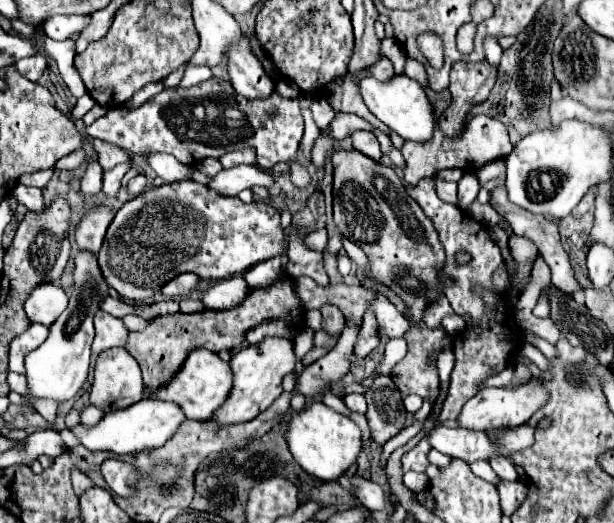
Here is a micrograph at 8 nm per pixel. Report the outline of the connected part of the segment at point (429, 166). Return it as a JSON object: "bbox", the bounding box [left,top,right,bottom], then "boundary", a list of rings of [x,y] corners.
{"bbox":[400,115,514,185],"boundary":[[[476,115],[476,117],[468,119],[466,129],[458,139],[444,137],[440,133],[440,129],[436,127],[436,137],[432,137],[432,141],[426,141],[426,143],[406,141],[404,147],[400,149],[404,153],[404,161],[406,161],[404,179],[406,179],[406,183],[414,185],[416,181],[420,181],[420,177],[434,175],[436,169],[452,169],[452,167],[462,169],[464,173],[476,173],[490,161],[506,159],[510,155],[512,147],[514,145],[508,139],[508,131],[498,119],[492,119],[486,115]]]}

